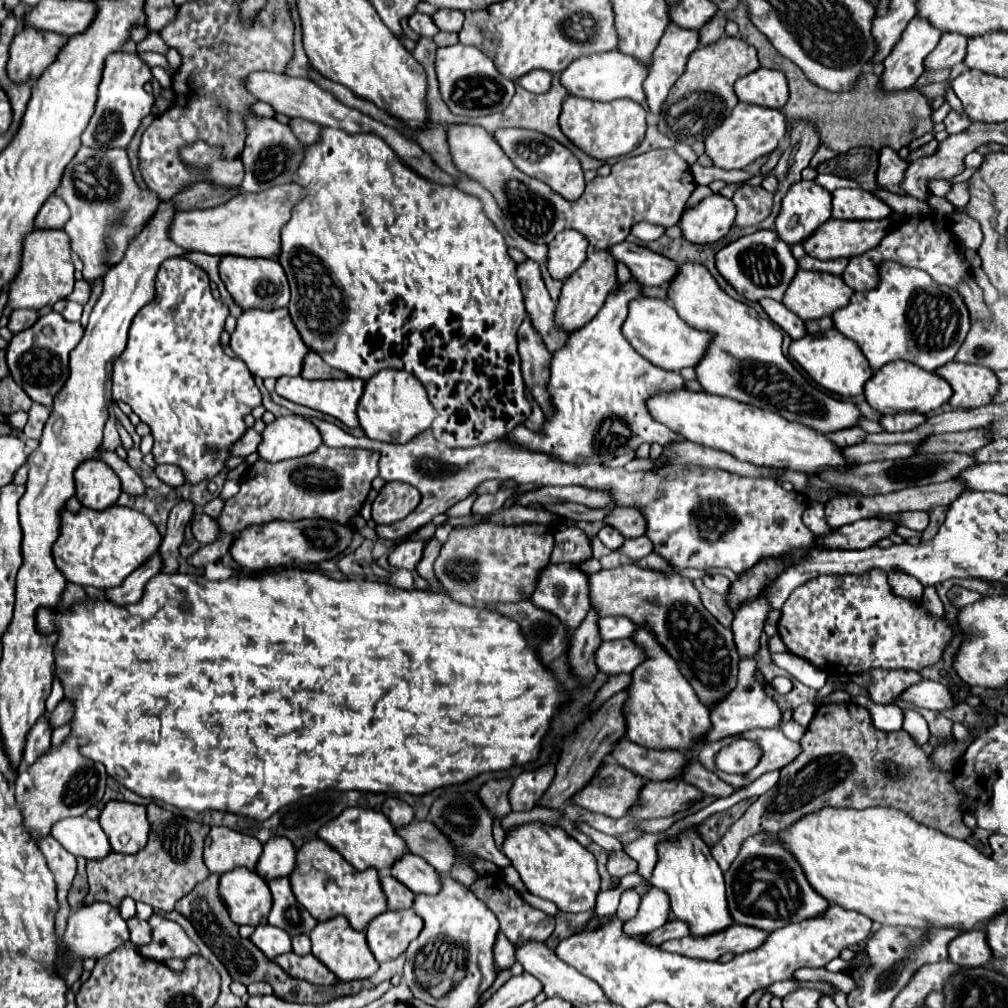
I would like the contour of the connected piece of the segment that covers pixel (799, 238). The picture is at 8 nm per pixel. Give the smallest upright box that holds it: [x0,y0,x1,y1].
[775,180,831,244]

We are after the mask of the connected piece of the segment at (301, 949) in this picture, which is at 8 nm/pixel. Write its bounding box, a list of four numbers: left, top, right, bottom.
[293,934,311,956]

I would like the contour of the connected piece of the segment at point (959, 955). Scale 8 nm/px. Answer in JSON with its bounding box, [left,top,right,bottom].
[949,932,991,968]

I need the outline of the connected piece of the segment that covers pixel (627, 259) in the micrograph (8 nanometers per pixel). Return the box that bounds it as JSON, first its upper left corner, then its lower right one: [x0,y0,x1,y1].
[609,242,679,286]

